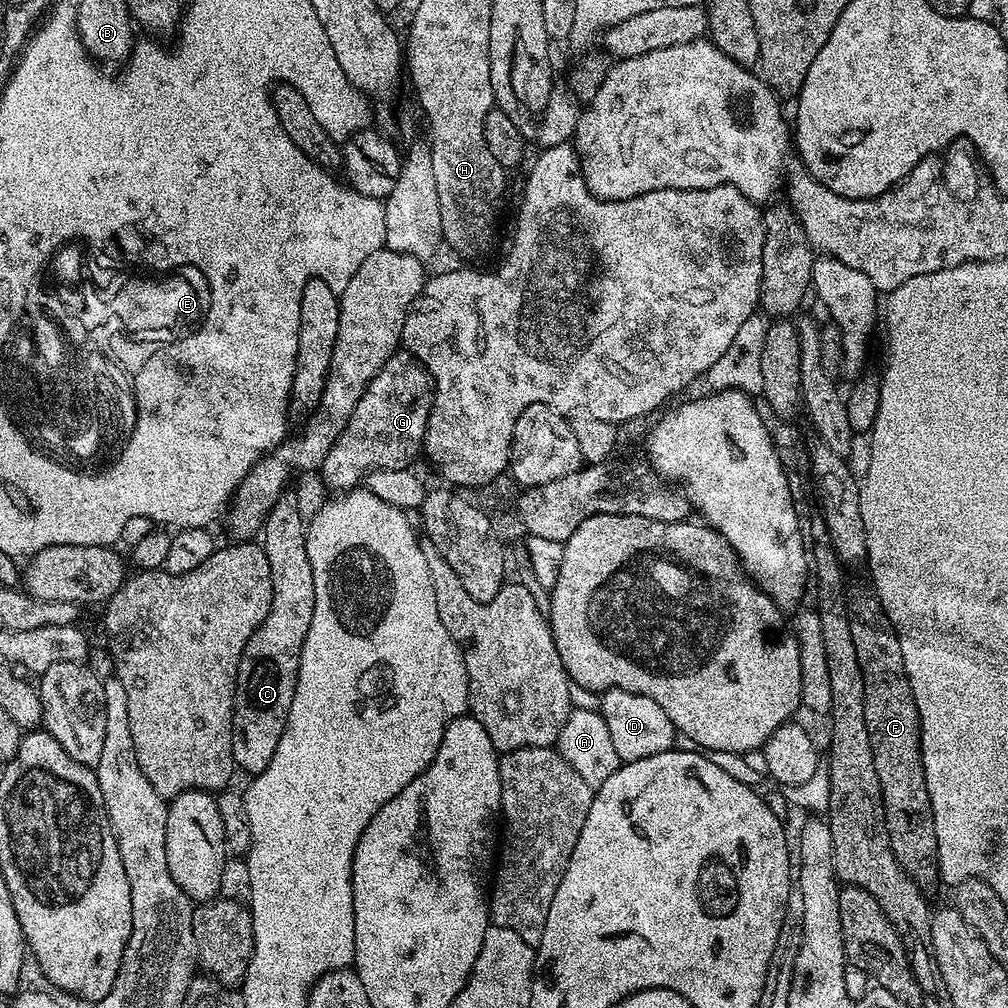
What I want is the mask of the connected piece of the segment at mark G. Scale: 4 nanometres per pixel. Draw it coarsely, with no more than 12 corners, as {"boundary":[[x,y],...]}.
{"boundary":[[407,352],[374,374],[318,469],[343,494],[411,469],[434,381]]}

